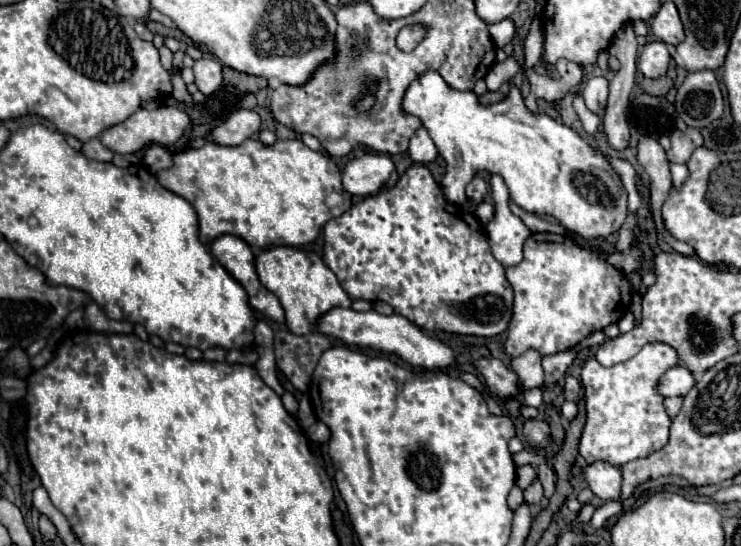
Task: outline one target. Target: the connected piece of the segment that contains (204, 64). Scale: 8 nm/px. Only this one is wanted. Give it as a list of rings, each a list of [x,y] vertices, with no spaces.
[[[202,57],[194,63],[194,77],[196,77],[196,87],[204,93],[204,95],[210,95],[214,93],[220,83],[222,83],[222,67],[210,59],[210,57]]]

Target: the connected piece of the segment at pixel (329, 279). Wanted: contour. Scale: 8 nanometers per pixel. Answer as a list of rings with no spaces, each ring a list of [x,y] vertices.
[[[274,247],[266,249],[256,257],[256,271],[264,287],[268,287],[286,313],[286,325],[296,335],[308,335],[314,331],[316,321],[334,307],[350,307],[352,299],[340,287],[336,275],[324,265],[324,261],[316,253],[306,253],[302,249],[292,247]]]

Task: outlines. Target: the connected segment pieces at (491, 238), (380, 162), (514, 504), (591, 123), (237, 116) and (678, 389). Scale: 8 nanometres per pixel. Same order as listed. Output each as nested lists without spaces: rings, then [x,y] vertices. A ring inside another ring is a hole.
[[[500,175],[490,177],[492,197],[494,197],[494,217],[486,223],[485,231],[492,255],[504,265],[512,267],[522,259],[522,245],[530,235],[530,229],[510,211],[508,207],[508,187]]]
[[[366,153],[364,157],[350,159],[342,169],[342,187],[350,195],[376,195],[394,171],[394,163],[388,155]]]
[[[514,485],[514,487],[510,489],[510,495],[508,495],[508,507],[510,507],[512,511],[516,511],[516,509],[518,509],[522,503],[524,503],[522,489],[520,489],[518,485]]]
[[[576,93],[576,97],[574,97],[574,109],[576,109],[576,113],[578,113],[580,121],[582,121],[584,131],[586,131],[586,133],[596,133],[596,131],[598,131],[598,117],[582,105],[582,97],[580,97],[578,93]]]
[[[240,109],[240,111],[232,113],[228,117],[228,121],[224,121],[222,125],[218,125],[212,131],[212,141],[224,143],[224,145],[240,145],[242,141],[246,141],[248,137],[258,133],[260,125],[262,125],[262,119],[256,111]]]
[[[676,365],[676,367],[668,369],[668,371],[660,377],[656,391],[658,391],[658,395],[662,395],[662,397],[678,397],[678,395],[684,397],[684,395],[694,387],[694,383],[696,383],[694,375],[692,375],[686,367]]]

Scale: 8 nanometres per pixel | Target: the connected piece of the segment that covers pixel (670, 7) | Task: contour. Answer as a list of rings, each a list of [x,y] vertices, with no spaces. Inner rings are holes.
[[[672,1],[664,3],[660,7],[660,11],[656,13],[656,17],[652,21],[652,33],[668,45],[678,45],[684,41],[684,29],[682,29],[680,17],[678,17],[676,5]]]

